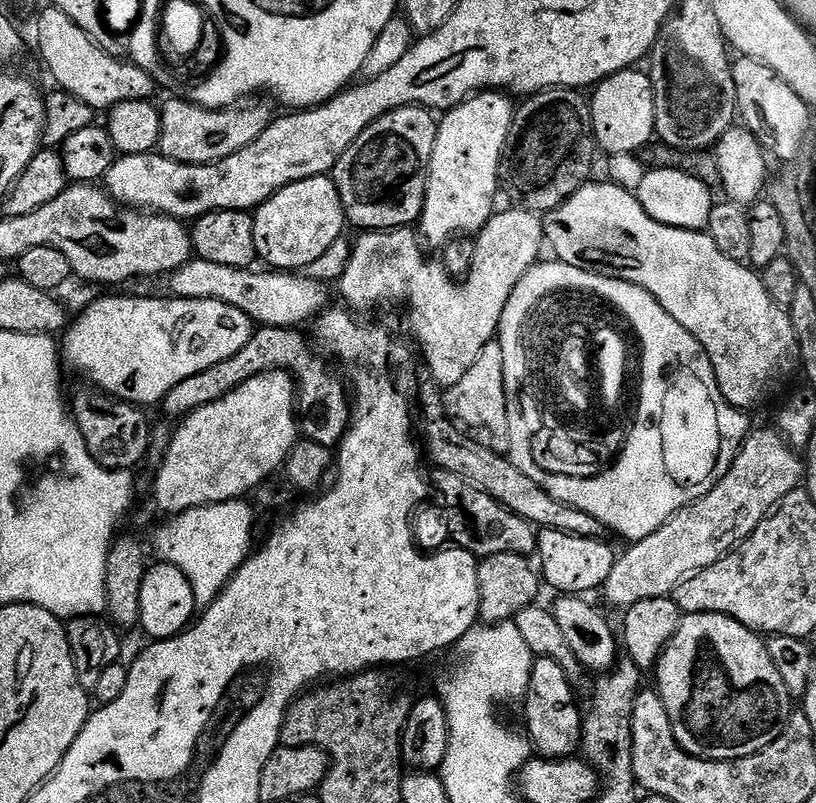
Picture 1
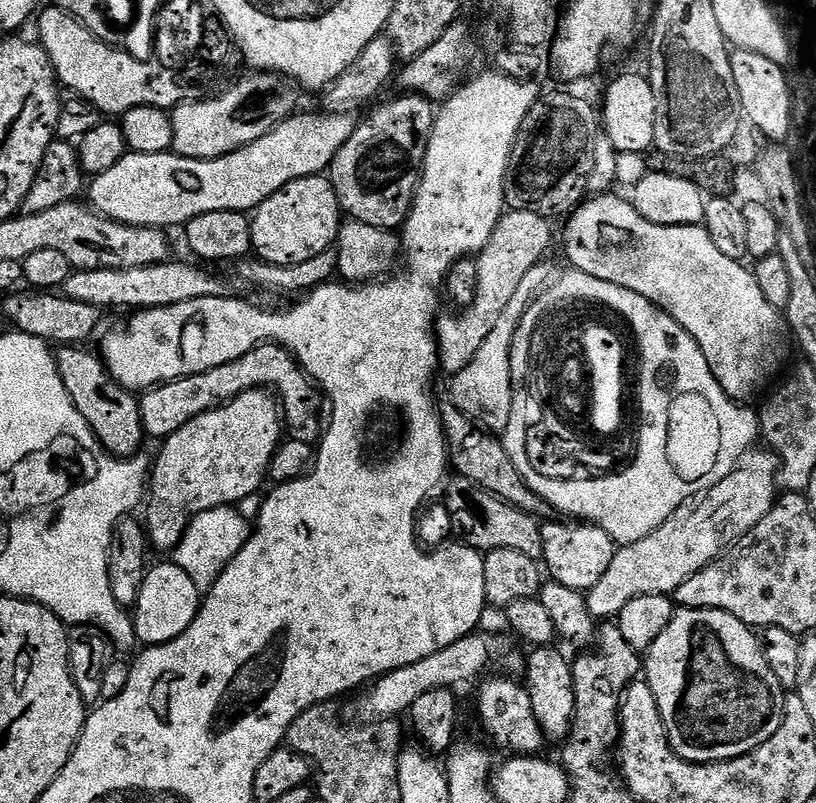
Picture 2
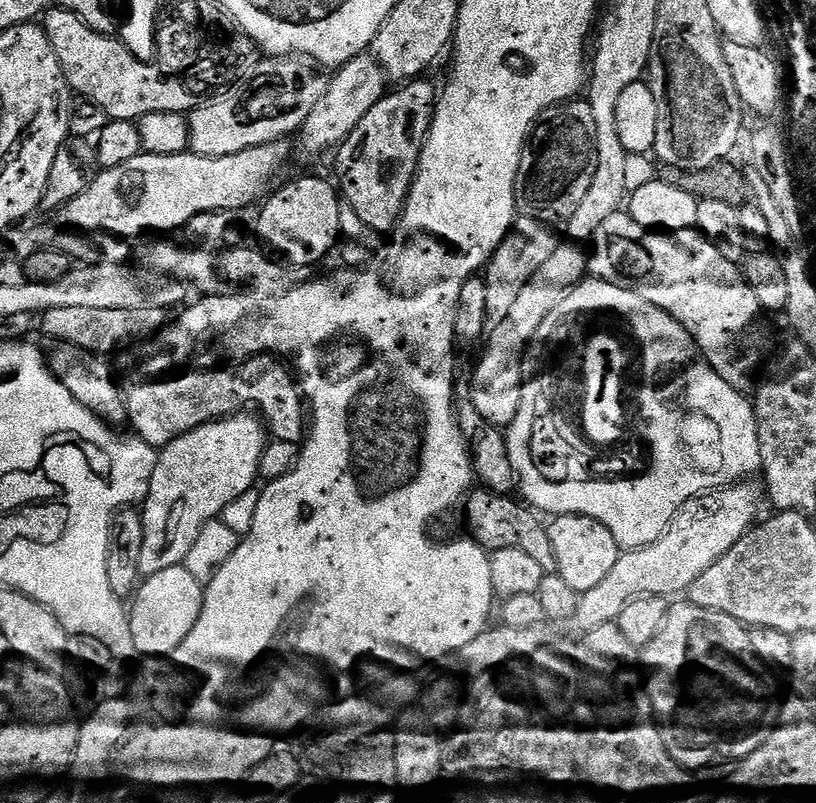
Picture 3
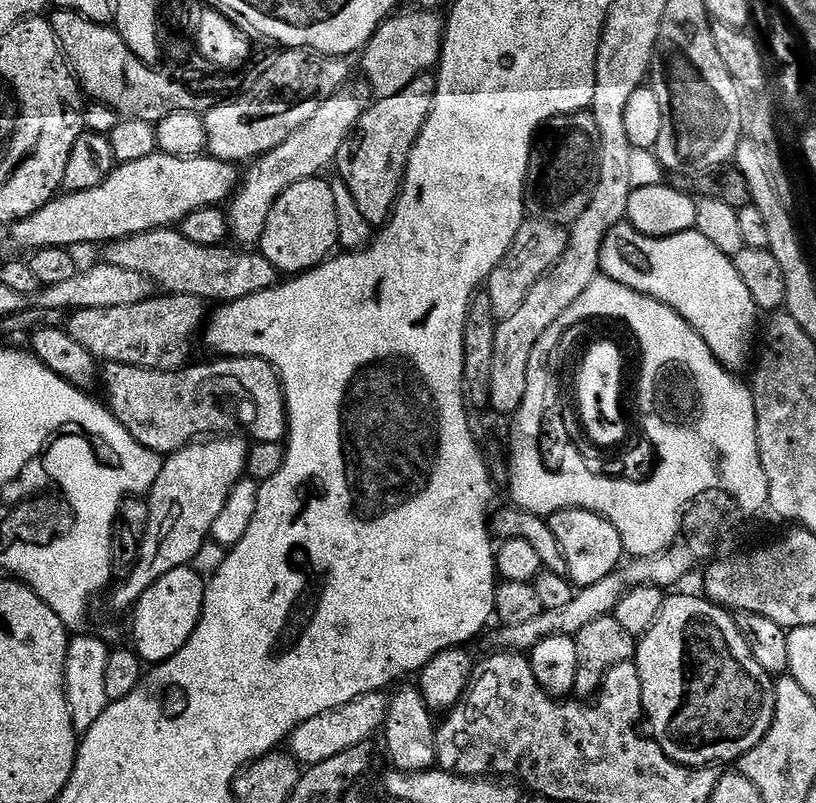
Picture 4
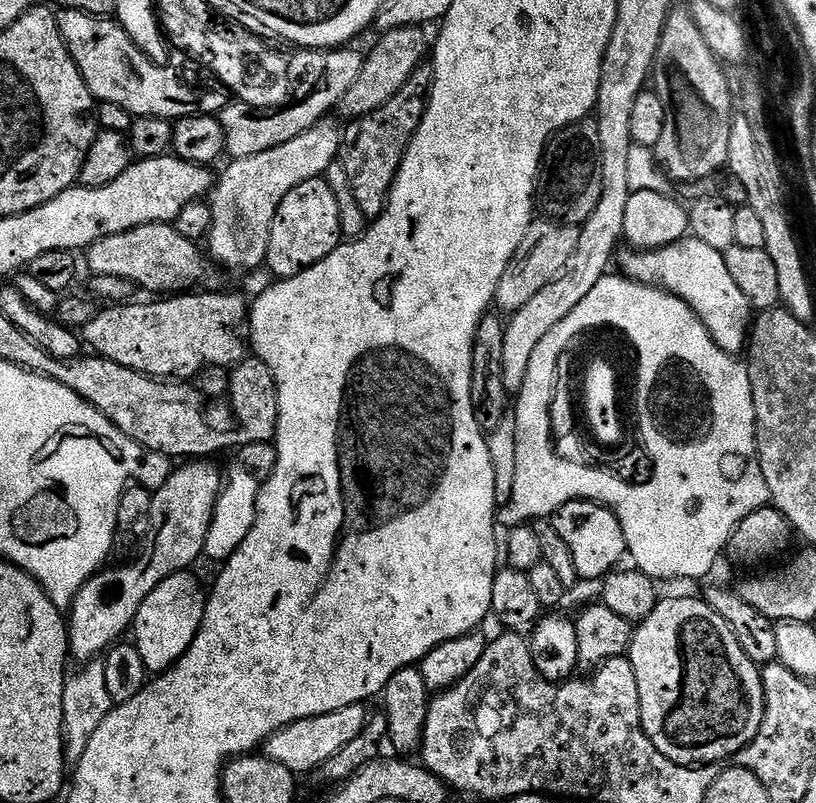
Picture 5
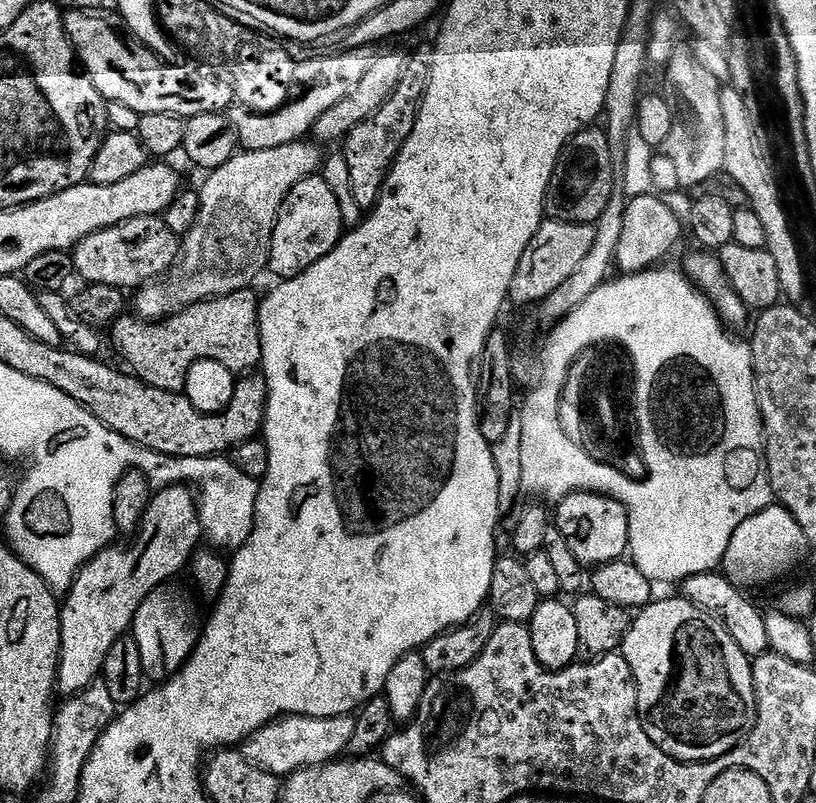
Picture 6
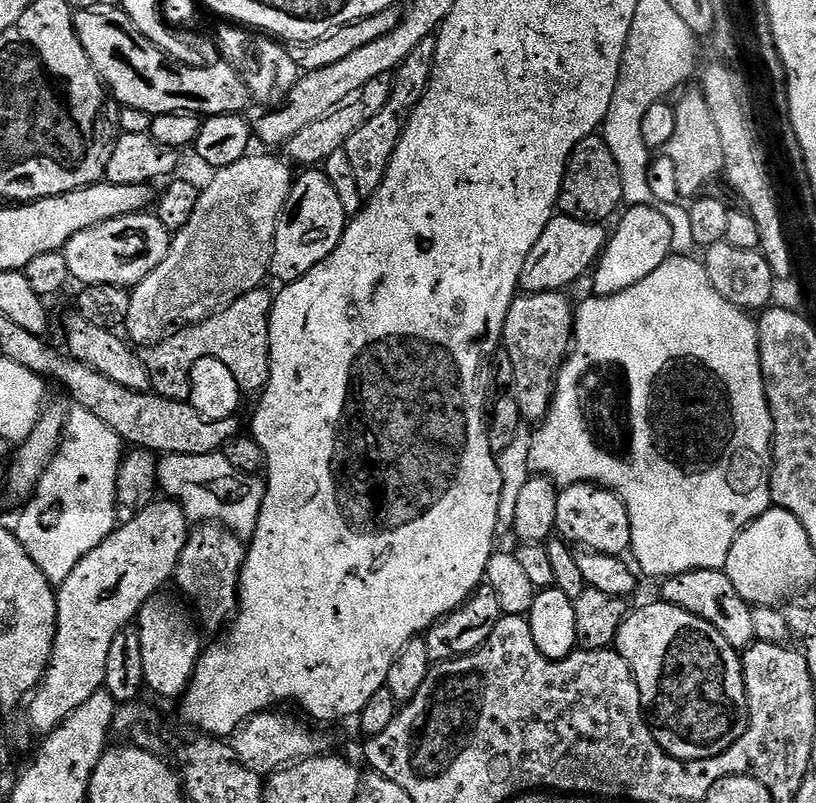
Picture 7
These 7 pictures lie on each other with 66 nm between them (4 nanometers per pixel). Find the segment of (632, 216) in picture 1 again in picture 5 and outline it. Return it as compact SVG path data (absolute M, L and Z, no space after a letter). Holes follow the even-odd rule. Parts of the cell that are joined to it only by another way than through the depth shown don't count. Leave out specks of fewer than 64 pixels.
M685 238L665 248L653 250L624 246L619 249L618 264L619 260L620 268L624 271L621 273L627 279L638 284L651 284L654 288L663 288L670 295L685 300L706 326L710 338L714 338L714 342L718 342L722 350L733 354L745 351L750 340L754 309L746 294L738 290L730 270L726 270L723 252L714 250L714 246L706 246L706 242Z

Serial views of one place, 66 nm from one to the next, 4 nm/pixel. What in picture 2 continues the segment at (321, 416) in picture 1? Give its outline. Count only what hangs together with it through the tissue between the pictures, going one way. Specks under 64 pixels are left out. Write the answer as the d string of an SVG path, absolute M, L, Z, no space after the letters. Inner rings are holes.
M257 344L254 350L250 350L246 354L223 362L213 363L212 368L202 374L183 376L177 380L171 380L168 384L157 384L155 388L148 389L147 392L139 397L142 426L151 439L153 436L156 442L163 442L167 440L170 434L182 430L182 426L186 426L186 422L198 418L198 414L206 414L210 410L220 408L223 404L233 400L238 394L248 392L251 388L262 388L275 393L279 403L282 405L282 420L286 425L287 435L291 439L298 442L306 442L310 445L315 445L319 441L322 435L322 428L321 425L318 426L316 423L320 420L322 393L312 377L304 373L304 368L299 364L295 356L291 356L281 344Z

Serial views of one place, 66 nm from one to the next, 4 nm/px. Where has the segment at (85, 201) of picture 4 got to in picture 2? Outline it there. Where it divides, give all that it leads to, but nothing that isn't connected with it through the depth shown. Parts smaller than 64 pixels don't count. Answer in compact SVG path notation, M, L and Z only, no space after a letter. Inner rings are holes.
M324 110L321 116L315 116L314 113L308 112L305 116L301 114L293 114L284 120L272 132L262 134L262 138L258 138L258 142L250 142L250 146L240 148L236 152L231 152L225 156L220 156L216 160L195 160L194 158L186 158L185 156L177 156L175 152L169 150L159 152L158 154L142 154L141 152L128 152L114 166L110 166L110 170L106 170L102 175L95 177L91 181L90 187L87 189L86 196L89 196L91 207L100 215L108 220L116 220L119 224L129 224L135 228L158 228L161 230L169 230L177 224L183 226L190 223L194 218L198 218L202 214L210 214L218 210L226 210L227 212L251 213L259 208L262 202L266 202L266 198L270 198L278 190L282 190L282 186L286 186L290 182L294 182L298 178L306 178L307 176L318 176L327 173L332 167L334 158L338 154L338 150L342 150L342 146L346 146L346 142L350 138L350 134L354 134L358 123L357 117L352 117L353 113L348 110Z

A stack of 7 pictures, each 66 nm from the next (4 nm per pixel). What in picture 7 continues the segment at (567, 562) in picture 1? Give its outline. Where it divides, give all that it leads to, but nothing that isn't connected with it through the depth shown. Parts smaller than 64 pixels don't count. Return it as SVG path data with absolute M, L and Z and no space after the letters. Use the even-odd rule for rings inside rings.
M595 482L569 484L559 489L556 532L559 539L577 549L601 552L607 556L623 557L632 547L630 514L622 498Z

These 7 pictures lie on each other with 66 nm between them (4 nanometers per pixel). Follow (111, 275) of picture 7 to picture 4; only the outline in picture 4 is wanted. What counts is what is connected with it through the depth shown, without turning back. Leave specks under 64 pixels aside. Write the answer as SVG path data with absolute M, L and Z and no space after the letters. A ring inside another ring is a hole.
M175 227L155 228L142 234L126 236L123 240L113 240L103 252L103 259L110 266L122 266L122 270L146 274L146 278L150 278L153 285L160 287L161 284L165 293L197 296L205 302L241 300L250 294L277 287L278 284L276 267L260 255L259 251L240 250L240 253L236 253L231 252L228 246L198 246Z

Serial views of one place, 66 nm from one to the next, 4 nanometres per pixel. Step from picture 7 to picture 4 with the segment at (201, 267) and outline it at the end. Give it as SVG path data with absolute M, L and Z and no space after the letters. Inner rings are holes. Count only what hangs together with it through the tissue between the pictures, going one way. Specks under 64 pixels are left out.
M349 90L335 92L306 122L306 126L298 126L282 146L270 150L264 156L251 161L252 168L243 173L242 179L227 205L228 230L231 239L237 240L240 246L259 245L262 230L266 228L266 218L278 202L278 198L287 188L303 180L314 180L321 175L323 168L331 169L348 136L356 129L360 116L364 113L365 101L360 101Z

